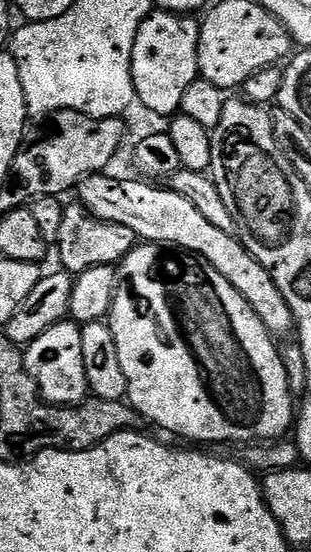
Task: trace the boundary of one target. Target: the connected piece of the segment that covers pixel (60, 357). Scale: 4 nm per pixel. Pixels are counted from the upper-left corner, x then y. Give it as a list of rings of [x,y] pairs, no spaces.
[[[63,319],[45,329],[35,341],[25,346],[26,370],[34,380],[38,396],[47,405],[77,407],[87,400],[88,386],[84,371],[84,351],[80,347],[81,334],[81,328],[73,320]]]

